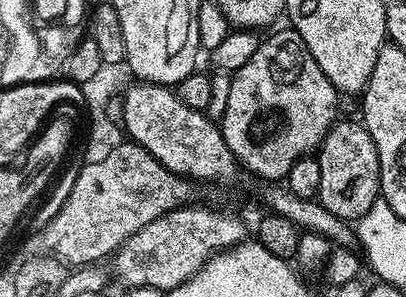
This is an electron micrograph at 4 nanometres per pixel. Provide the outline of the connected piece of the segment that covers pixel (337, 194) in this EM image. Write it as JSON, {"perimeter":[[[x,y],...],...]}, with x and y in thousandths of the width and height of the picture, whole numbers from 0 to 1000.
{"perimeter":[[[828,407],[796,465],[796,488],[781,508],[788,545],[791,606],[781,657],[781,677],[820,721],[847,741],[882,741],[919,700],[919,687],[936,677],[938,643],[933,636],[933,529],[929,498],[909,458],[904,428],[892,407],[874,411]]]}

